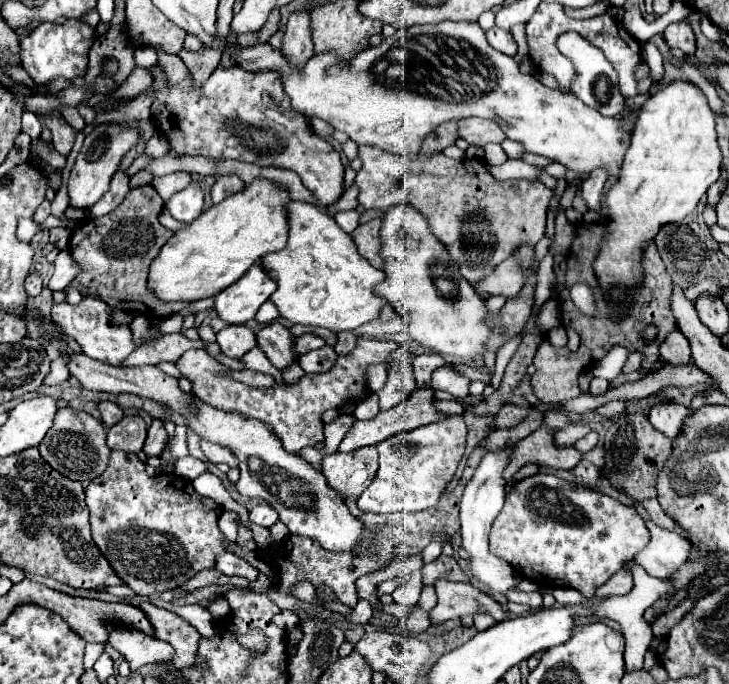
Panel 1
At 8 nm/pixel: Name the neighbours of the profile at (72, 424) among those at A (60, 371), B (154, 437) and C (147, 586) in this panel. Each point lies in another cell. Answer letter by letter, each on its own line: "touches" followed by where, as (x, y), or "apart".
A: apart
B: apart
C: touches (105, 468)

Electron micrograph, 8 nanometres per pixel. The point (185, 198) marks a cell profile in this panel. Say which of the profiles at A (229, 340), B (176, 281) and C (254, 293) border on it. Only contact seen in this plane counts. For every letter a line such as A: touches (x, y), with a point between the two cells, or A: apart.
A: apart
B: touches (195, 218)
C: apart

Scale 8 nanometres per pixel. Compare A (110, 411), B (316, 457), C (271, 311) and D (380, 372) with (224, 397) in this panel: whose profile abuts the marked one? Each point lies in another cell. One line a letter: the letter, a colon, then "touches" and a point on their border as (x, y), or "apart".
A: apart
B: touches (305, 446)
C: apart
D: touches (366, 374)

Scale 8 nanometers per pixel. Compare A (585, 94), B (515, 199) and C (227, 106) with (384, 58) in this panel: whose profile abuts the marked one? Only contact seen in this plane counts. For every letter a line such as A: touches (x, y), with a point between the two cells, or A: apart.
A: touches (589, 106)
B: touches (388, 151)
C: touches (281, 83)

